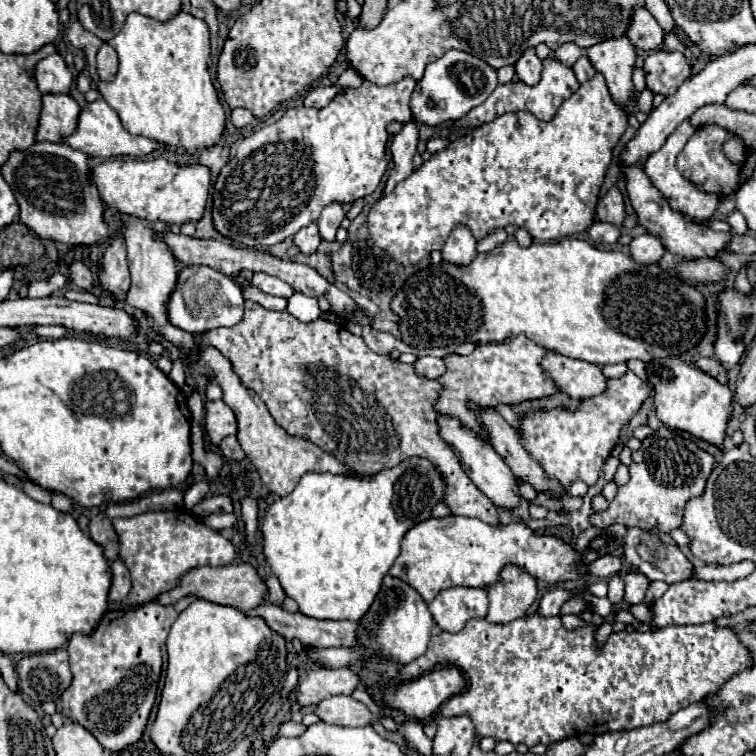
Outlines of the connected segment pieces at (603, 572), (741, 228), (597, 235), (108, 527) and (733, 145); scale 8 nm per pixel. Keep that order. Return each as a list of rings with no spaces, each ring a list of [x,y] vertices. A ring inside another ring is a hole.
[[[602,556],[598,560],[594,560],[594,564],[588,566],[588,574],[596,576],[596,578],[610,578],[614,574],[618,574],[622,568],[620,558],[616,556]]]
[[[734,210],[734,212],[726,218],[726,222],[732,226],[732,232],[734,232],[734,234],[746,234],[746,232],[748,232],[746,218],[744,218],[738,210]]]
[[[594,222],[592,228],[588,230],[588,234],[596,244],[616,244],[620,238],[618,226],[604,224],[604,222]]]
[[[100,514],[90,520],[88,528],[90,528],[90,538],[104,548],[104,556],[108,560],[116,560],[118,558],[118,538],[112,528],[112,522]]]
[[[732,136],[732,138],[728,138],[728,140],[724,142],[722,152],[726,154],[726,158],[728,158],[730,162],[734,162],[734,164],[738,164],[738,166],[742,166],[744,160],[746,160],[744,142],[742,142],[740,138],[736,138],[736,136]]]

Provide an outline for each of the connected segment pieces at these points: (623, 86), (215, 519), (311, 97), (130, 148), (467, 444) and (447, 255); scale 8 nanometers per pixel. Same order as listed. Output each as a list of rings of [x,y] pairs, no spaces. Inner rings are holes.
[[[626,36],[618,40],[604,40],[602,44],[588,48],[586,56],[596,68],[596,72],[604,76],[612,100],[626,114],[634,114],[638,110],[636,88],[632,84],[636,52],[630,40]]]
[[[214,514],[214,516],[208,516],[204,522],[214,530],[224,530],[236,522],[236,516],[234,514]]]
[[[326,86],[326,88],[314,88],[312,92],[308,92],[308,96],[304,98],[304,106],[312,106],[312,108],[324,108],[334,96],[336,96],[338,88],[336,86]]]
[[[98,98],[96,102],[90,102],[78,118],[78,128],[72,136],[68,136],[64,140],[70,148],[80,150],[88,156],[100,156],[100,158],[116,158],[116,156],[132,156],[132,158],[140,158],[146,154],[152,154],[154,150],[162,148],[160,142],[144,138],[144,136],[134,136],[130,132],[124,130],[124,126],[120,124],[118,114],[108,106],[108,102],[104,98]]]
[[[438,416],[438,426],[440,426],[440,436],[446,440],[446,444],[450,444],[450,448],[458,456],[462,468],[470,476],[470,480],[492,500],[492,504],[498,508],[506,508],[506,510],[518,508],[520,500],[522,500],[520,484],[518,484],[514,472],[508,468],[508,464],[494,452],[494,448],[488,442],[484,442],[480,436],[476,436],[474,432],[466,430],[460,424],[460,420],[454,420],[450,416]]]
[[[458,224],[450,232],[450,236],[448,236],[448,240],[446,240],[444,248],[442,248],[442,258],[450,260],[452,264],[470,264],[470,260],[474,260],[476,254],[478,252],[476,252],[474,234],[470,232],[468,226]]]

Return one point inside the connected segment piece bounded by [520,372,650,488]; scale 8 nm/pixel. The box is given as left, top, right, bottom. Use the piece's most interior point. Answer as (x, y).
(570, 446)

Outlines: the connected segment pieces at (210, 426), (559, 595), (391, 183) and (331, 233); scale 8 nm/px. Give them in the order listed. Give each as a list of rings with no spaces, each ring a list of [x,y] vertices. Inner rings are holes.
[[[208,400],[204,404],[204,410],[206,410],[204,426],[206,426],[206,432],[208,432],[212,446],[220,446],[222,438],[236,434],[238,428],[236,428],[234,412],[222,400],[214,400],[214,402]]]
[[[560,588],[550,590],[550,592],[546,592],[546,594],[542,596],[542,602],[538,604],[536,614],[538,614],[538,616],[544,616],[544,618],[560,616],[560,606],[562,606],[568,598],[572,598],[572,594],[570,594],[568,590],[560,590]]]
[[[412,120],[408,124],[404,124],[404,128],[400,130],[400,134],[396,134],[392,138],[390,144],[390,154],[392,154],[392,162],[394,168],[388,176],[386,182],[386,190],[384,194],[390,194],[394,190],[394,186],[404,180],[406,176],[410,176],[410,172],[414,170],[412,166],[412,156],[416,152],[416,144],[418,144],[418,124]]]
[[[338,202],[328,204],[328,206],[320,212],[320,218],[316,220],[316,222],[318,222],[318,228],[320,228],[320,236],[322,236],[324,240],[332,242],[342,220],[344,220],[344,210],[342,210],[342,206],[340,206]]]

